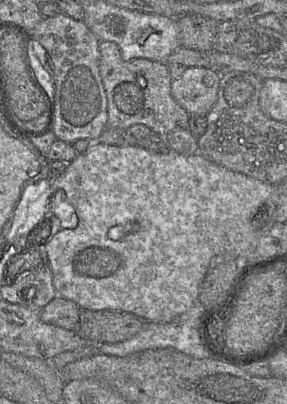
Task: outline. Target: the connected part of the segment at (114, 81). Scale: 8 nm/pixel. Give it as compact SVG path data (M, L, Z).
M110 41L99 42L100 61L99 72L107 96L107 127L128 129L134 124L143 124L162 136L188 126L189 113L180 106L171 94L172 77L167 63L146 58L137 58L125 61L121 57L119 46Z

